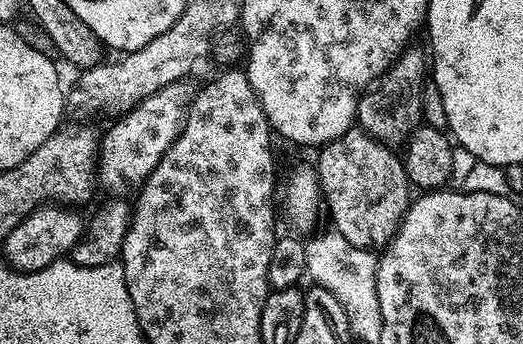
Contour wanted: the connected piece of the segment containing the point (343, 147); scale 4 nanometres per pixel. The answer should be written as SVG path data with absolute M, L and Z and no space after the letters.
M354 128L343 132L335 140L326 142L316 151L316 154L317 183L321 186L321 197L327 210L329 206L329 218L333 221L330 222L332 229L341 233L355 246L384 247L396 234L411 201L411 193L409 194L411 183L405 171L405 163L399 157L398 151L386 146L384 142L378 142L377 139L369 137L364 130Z

